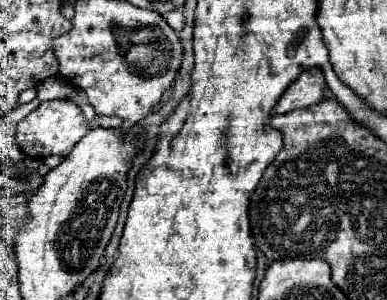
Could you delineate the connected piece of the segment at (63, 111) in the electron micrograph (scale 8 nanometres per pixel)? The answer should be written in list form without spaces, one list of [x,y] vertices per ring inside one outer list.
[[[48,100],[40,102],[40,106],[32,114],[28,114],[24,120],[18,122],[16,144],[26,156],[32,158],[46,158],[50,154],[68,156],[70,150],[86,132],[90,132],[90,126],[86,124],[82,110],[72,100]]]

